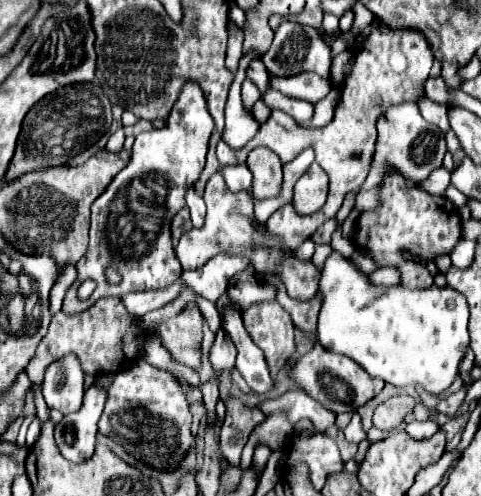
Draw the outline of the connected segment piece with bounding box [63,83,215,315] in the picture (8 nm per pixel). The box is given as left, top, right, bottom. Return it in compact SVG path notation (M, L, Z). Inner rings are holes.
M187 83L167 117L167 125L163 129L137 135L129 165L115 175L111 185L103 195L97 197L91 207L89 249L87 255L77 263L79 277L67 291L63 311L75 315L103 297L121 299L125 293L161 289L177 281L181 267L173 253L169 227L177 211L185 207L187 189L197 183L205 167L205 155L213 127L215 123L209 115L201 87ZM107 267L121 271L123 281L117 287L107 285ZM87 279L93 279L97 283L97 289L87 299L79 299L77 289Z

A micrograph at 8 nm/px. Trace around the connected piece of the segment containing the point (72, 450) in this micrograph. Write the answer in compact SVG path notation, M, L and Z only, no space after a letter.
M89 387L85 391L83 407L77 413L65 415L63 423L55 427L55 441L61 455L71 463L87 461L95 451L97 421L105 405L105 391Z

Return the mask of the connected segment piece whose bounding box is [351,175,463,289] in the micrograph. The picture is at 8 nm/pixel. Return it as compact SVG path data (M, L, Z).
M389 175L381 183L379 205L373 211L363 211L357 219L357 233L353 233L351 241L369 255L377 267L395 267L401 273L401 287L405 289L427 289L433 285L433 277L427 273L427 267L417 259L407 259L405 253L413 253L423 257L425 261L435 261L439 255L451 255L455 245L463 239L461 219L457 207L451 207L447 197L429 195L421 185L407 185L407 181L399 175Z

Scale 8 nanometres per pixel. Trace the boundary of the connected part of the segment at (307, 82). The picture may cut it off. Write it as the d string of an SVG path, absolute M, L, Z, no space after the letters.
M303 73L291 79L271 79L271 87L285 95L291 95L295 99L303 99L309 103L321 101L331 91L331 85L327 83L327 79L319 79L319 75L311 75L311 73Z

